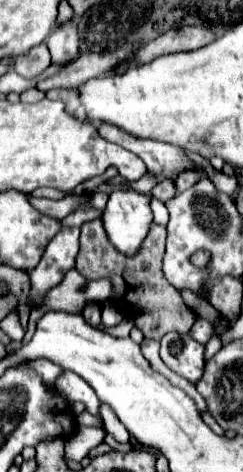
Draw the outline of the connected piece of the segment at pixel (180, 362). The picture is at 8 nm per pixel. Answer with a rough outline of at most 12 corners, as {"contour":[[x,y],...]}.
{"contour":[[166,333],[160,359],[196,383],[204,345],[190,335]]}

